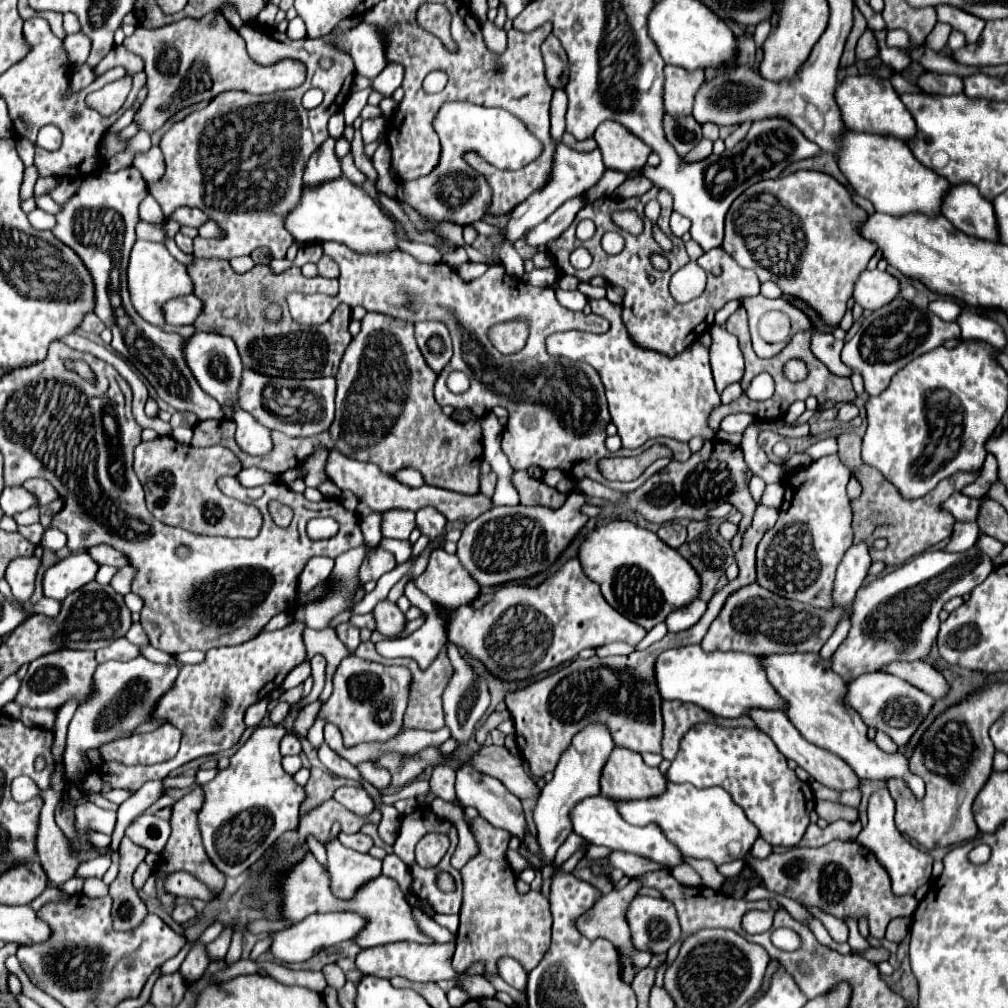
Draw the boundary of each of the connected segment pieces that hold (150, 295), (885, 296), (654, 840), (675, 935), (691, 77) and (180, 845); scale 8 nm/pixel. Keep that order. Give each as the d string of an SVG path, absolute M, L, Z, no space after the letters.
M141 241L133 245L131 259L129 259L129 269L127 269L127 281L129 281L129 293L131 301L137 309L137 313L151 325L165 327L165 315L163 315L163 305L175 297L183 297L193 293L193 281L189 281L187 267L179 263L165 247L165 243L151 243L151 241Z
M863 271L859 281L855 283L853 299L865 309L865 311L877 311L885 305L889 305L895 297L901 295L901 285L897 277L893 277L887 271Z
M587 797L581 803L575 805L573 813L571 813L571 821L573 821L573 831L581 837L585 837L591 845L603 845L609 847L611 851L627 851L627 853L635 853L641 857L647 857L659 865L663 865L665 869L673 869L677 865L685 863L685 855L681 853L681 849L677 849L675 843L671 843L665 833L661 831L659 825L645 825L645 827L637 827L637 825L629 825L621 813L617 811L617 805L607 799L607 797Z
M635 897L629 905L627 921L637 949L667 953L671 945L681 941L681 927L675 907L663 897Z
M677 65L665 67L665 111L673 117L691 115L697 91L703 87L703 73L689 73Z
M195 787L193 791L189 791L185 797L181 797L175 805L173 805L173 817L171 817L171 837L167 841L167 847L163 849L163 853L159 855L159 863L155 867L155 877L157 877L157 899L161 901L161 905L175 905L175 895L169 893L165 889L165 879L169 873L173 871L187 871L193 877L197 877L199 881L203 881L209 891L213 895L221 895L223 887L225 887L225 875L219 873L219 869L213 869L213 863L209 861L209 857L205 857L205 849L201 843L201 833L197 827L197 811L203 805L203 791L201 787Z

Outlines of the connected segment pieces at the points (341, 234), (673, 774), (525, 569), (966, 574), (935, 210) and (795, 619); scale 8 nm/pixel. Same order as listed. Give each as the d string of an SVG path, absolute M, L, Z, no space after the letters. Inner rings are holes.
M345 177L337 181L329 181L329 185L319 185L317 189L305 187L301 205L297 205L297 209L293 209L293 213L287 215L285 227L301 243L337 241L357 253L367 253L367 255L399 249L397 223L387 213L383 213L379 205L361 187L349 183Z
M695 725L683 739L677 757L671 761L671 767L667 771L667 779L671 783L691 783L695 787L723 787L733 801L745 811L747 819L759 829L761 837L771 845L783 845L783 847L795 847L803 839L807 827L809 827L809 813L815 807L815 797L809 783L803 783L793 769L789 769L787 759L783 753L779 753L777 745L759 729L723 729L715 725Z
M575 491L559 509L521 503L515 507L489 509L463 529L457 541L457 557L479 587L499 587L511 581L529 579L547 571L585 527L589 517L581 513L583 503L583 493Z
M969 549L965 553L925 551L915 559L911 559L909 563L895 567L887 575L881 575L871 583L861 585L851 603L851 631L831 657L833 671L841 675L845 683L851 683L859 675L883 669L891 661L925 661L939 635L939 613L943 605L955 595L971 593L971 589L977 587L981 581L985 581L989 573L991 573L989 557L977 549Z
M847 131L841 139L841 151L839 151L837 159L839 159L839 167L841 167L843 175L855 187L855 191L861 197L869 199L879 213L887 213L893 217L905 217L911 213L923 213L927 217L941 215L941 205L951 189L951 183L945 177L941 177L941 175L933 173L931 169L927 169L925 165L921 165L917 161L917 157L911 153L909 145L905 145L903 141L893 141L893 137L869 137L869 133Z
M757 581L733 591L717 619L711 623L701 647L709 651L743 651L753 655L775 655L775 653L819 653L823 643L831 637L841 609L831 611L813 609L811 605L785 599L761 587Z

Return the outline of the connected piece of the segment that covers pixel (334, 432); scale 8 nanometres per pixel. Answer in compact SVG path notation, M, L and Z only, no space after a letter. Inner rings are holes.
M367 313L361 321L359 335L349 343L337 373L337 411L335 421L329 427L329 435L335 441L335 449L351 459L369 461L379 465L387 475L395 475L405 467L417 469L427 485L475 495L479 491L479 475L483 461L483 431L481 419L459 423L445 415L437 405L431 391L431 369L425 365L417 347L413 325L397 321L381 313Z

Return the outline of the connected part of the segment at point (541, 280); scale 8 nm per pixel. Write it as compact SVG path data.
M549 265L545 269L533 269L523 279L529 281L531 285L553 285L557 281L557 277L559 277L559 269L555 265Z

